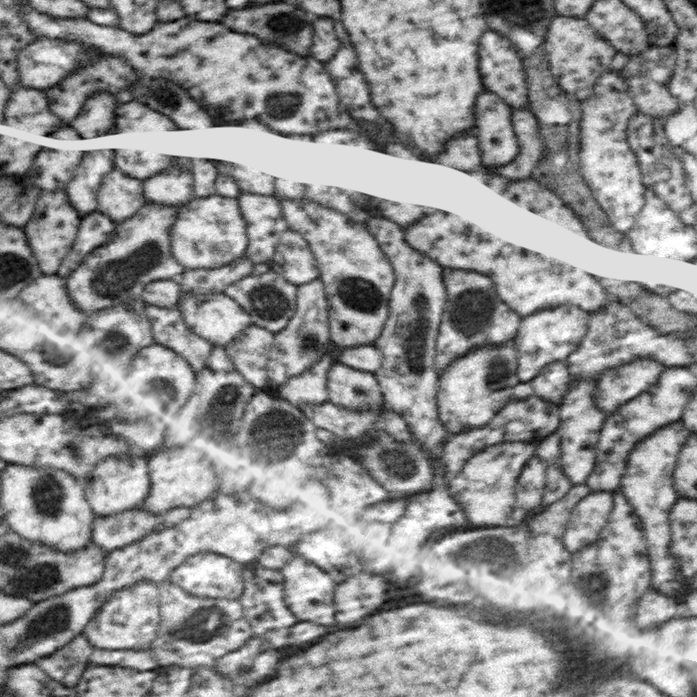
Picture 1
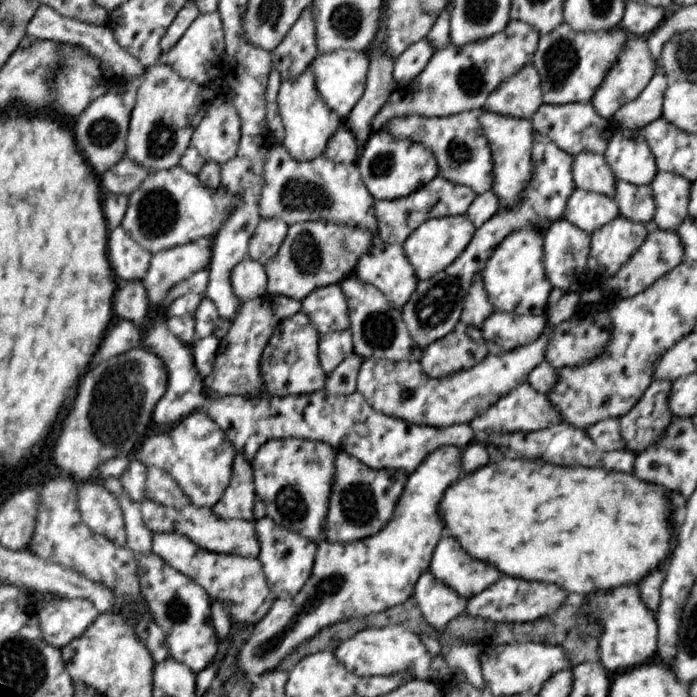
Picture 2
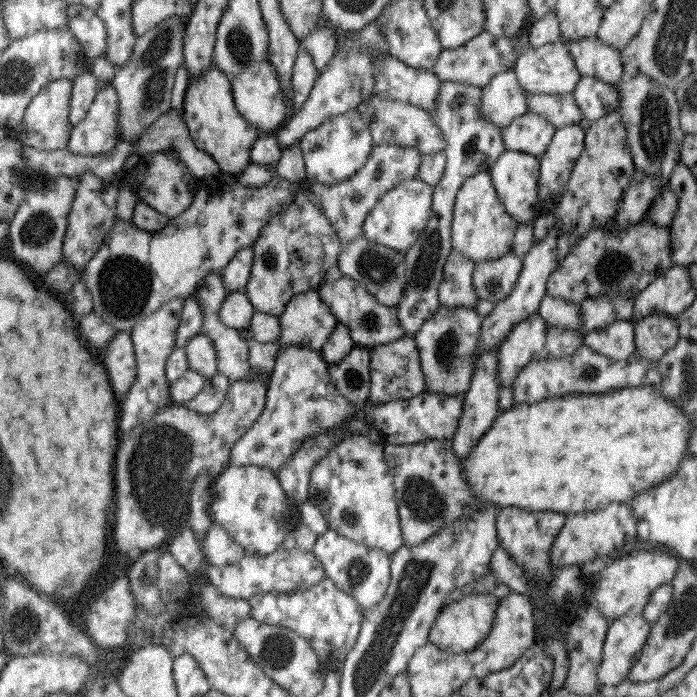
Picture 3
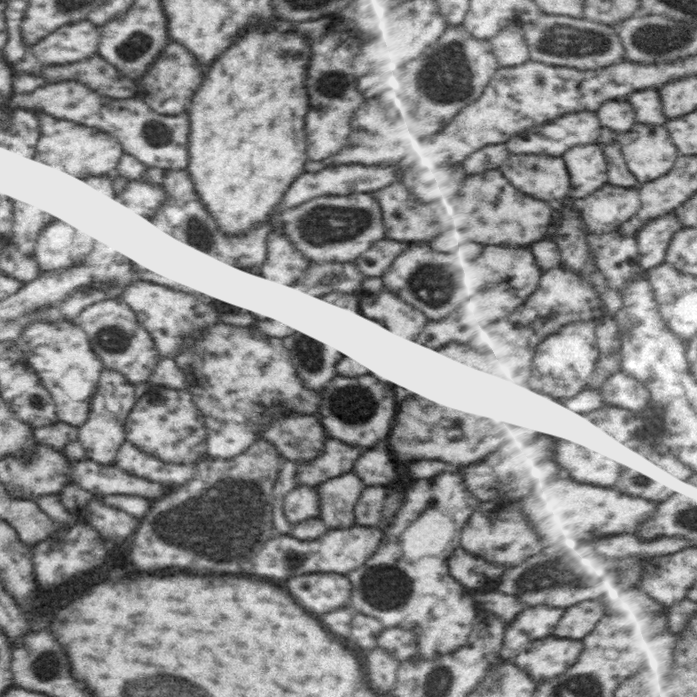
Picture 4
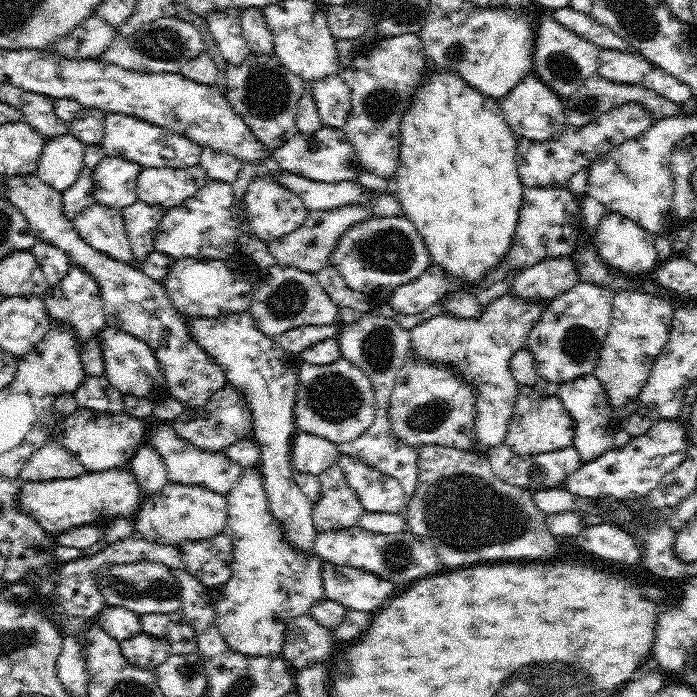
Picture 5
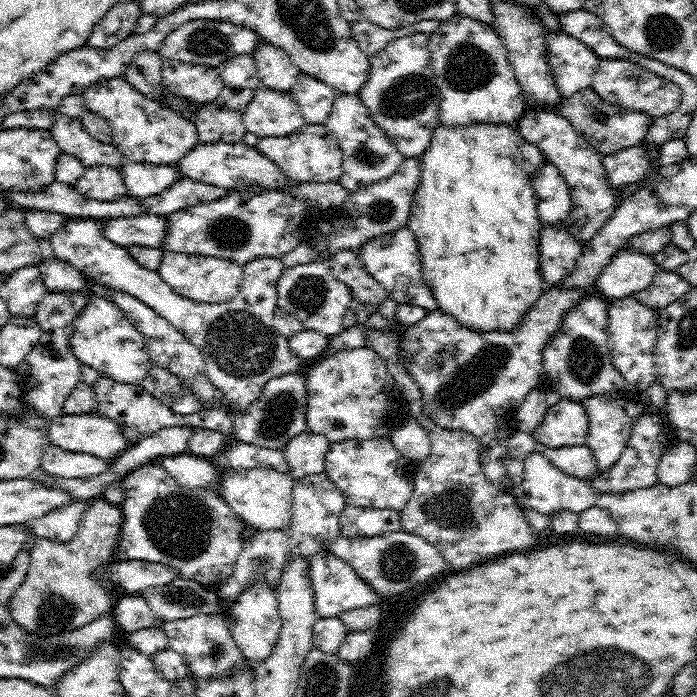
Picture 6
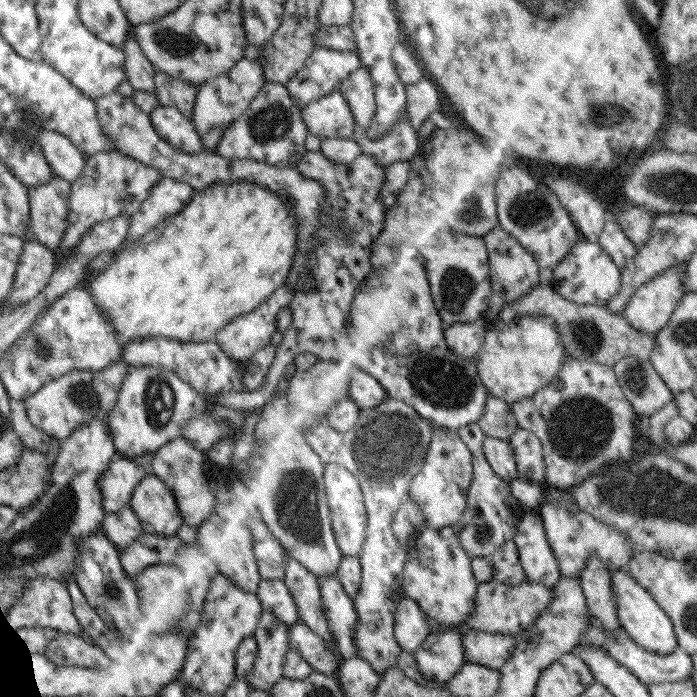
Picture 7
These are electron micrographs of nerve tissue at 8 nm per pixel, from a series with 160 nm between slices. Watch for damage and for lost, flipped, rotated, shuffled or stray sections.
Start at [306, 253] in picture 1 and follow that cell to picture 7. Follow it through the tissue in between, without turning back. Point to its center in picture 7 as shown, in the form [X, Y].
[239, 340]

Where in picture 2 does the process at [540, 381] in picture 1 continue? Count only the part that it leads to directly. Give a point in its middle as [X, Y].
[207, 531]

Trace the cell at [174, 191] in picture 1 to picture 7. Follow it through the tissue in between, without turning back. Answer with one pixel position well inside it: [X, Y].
[275, 595]

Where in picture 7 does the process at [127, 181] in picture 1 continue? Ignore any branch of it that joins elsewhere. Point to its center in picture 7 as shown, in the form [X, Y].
[304, 640]

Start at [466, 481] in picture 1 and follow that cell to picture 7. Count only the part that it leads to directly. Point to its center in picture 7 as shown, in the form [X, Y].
[329, 115]

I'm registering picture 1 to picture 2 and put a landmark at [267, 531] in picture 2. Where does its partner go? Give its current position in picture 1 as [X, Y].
[536, 374]

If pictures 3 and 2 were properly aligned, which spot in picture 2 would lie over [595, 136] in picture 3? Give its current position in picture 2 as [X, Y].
[653, 233]

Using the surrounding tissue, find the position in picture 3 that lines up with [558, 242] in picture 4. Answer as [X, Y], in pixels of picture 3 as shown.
[450, 156]

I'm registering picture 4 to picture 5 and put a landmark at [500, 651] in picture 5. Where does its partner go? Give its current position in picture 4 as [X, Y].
[188, 656]

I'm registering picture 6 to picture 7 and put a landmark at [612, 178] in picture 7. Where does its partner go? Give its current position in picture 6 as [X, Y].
[398, 652]

